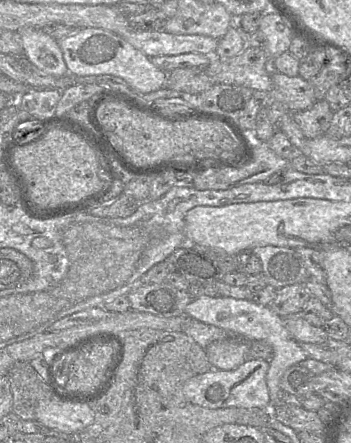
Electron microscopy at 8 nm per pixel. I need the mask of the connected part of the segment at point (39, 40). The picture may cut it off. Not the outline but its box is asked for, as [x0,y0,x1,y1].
[17,27,68,77]

